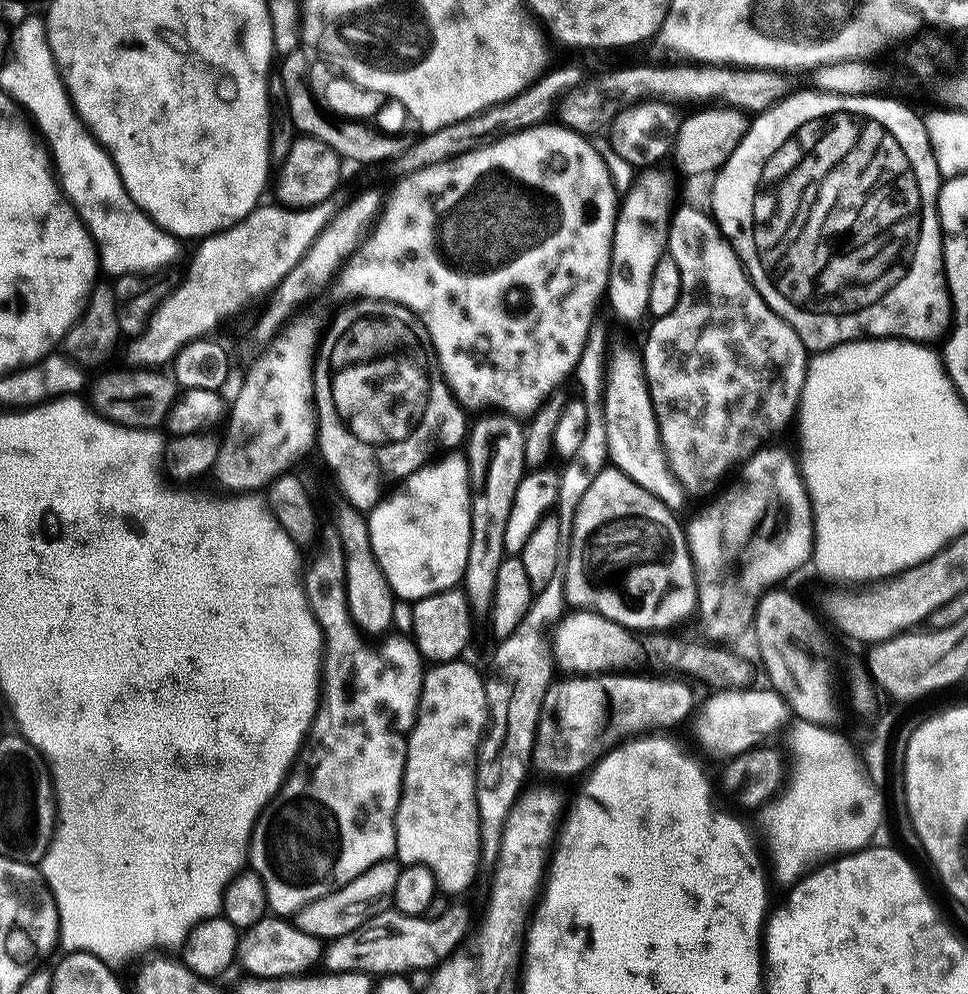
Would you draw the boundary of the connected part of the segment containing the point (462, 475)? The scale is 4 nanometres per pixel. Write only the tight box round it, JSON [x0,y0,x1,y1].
[366,451,471,602]

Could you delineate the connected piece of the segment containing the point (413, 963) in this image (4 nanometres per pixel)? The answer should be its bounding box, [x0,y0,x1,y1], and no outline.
[322,902,473,978]

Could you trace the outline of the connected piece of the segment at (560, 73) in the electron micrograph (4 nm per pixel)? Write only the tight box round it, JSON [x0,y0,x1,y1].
[432,68,582,160]

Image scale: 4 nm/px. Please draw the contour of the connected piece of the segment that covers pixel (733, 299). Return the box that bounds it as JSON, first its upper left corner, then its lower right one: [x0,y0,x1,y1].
[642,236,806,497]

